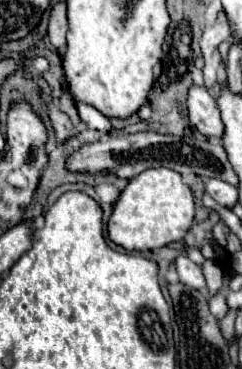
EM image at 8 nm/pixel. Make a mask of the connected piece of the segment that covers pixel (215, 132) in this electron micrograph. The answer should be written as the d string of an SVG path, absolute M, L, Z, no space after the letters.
M191 85L187 95L187 109L189 109L189 121L197 131L201 131L207 137L223 135L223 123L219 117L217 103L205 87Z

